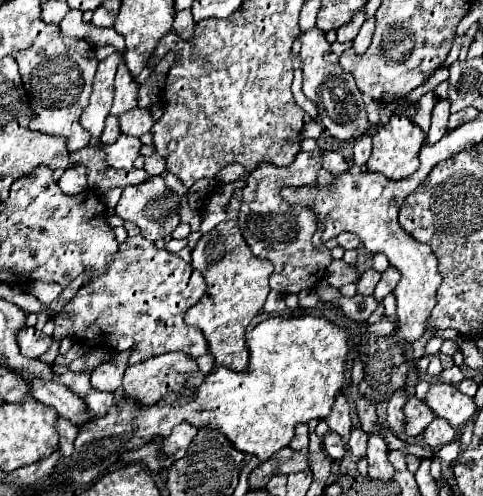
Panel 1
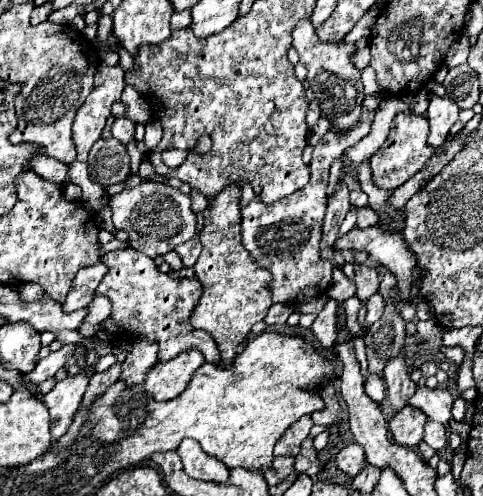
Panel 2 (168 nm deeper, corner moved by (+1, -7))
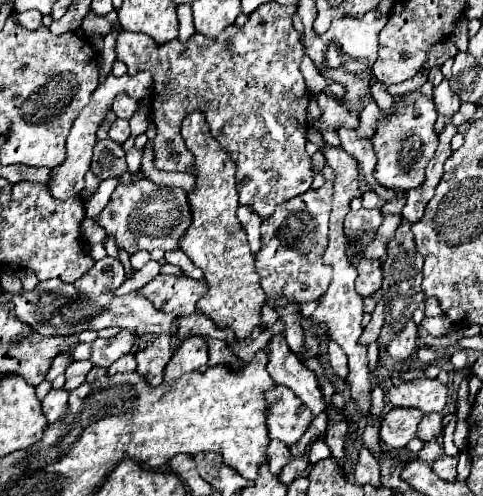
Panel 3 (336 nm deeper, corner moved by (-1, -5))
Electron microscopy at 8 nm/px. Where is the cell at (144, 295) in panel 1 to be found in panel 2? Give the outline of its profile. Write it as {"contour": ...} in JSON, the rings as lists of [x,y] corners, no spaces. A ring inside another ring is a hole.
{"contour":[[[122,248],[122,250],[108,252],[100,260],[110,270],[104,276],[102,284],[98,286],[96,294],[98,296],[104,294],[112,300],[112,318],[120,324],[122,338],[158,340],[160,344],[158,356],[162,362],[168,362],[170,358],[190,348],[198,348],[204,354],[206,362],[220,364],[220,352],[212,336],[208,332],[194,330],[188,322],[194,306],[198,304],[198,298],[202,296],[202,284],[196,278],[194,280],[188,280],[188,278],[174,280],[166,274],[160,274],[154,260],[134,248]]]}

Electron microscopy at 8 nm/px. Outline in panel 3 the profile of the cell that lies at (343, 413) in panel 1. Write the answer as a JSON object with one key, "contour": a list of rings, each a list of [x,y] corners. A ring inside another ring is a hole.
{"contour":[[[274,336],[270,340],[270,362],[268,362],[270,376],[290,388],[304,406],[312,410],[314,416],[326,410],[326,400],[322,396],[320,382],[316,374],[302,364],[302,360],[288,348],[284,336]]]}

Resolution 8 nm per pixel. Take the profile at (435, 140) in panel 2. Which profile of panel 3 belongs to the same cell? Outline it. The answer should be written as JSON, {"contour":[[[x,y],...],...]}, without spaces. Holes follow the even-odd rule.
{"contour":[[[442,80],[436,88],[434,88],[434,104],[438,110],[438,120],[434,124],[434,130],[440,132],[452,118],[452,114],[460,108],[460,98],[450,90],[448,80]]]}

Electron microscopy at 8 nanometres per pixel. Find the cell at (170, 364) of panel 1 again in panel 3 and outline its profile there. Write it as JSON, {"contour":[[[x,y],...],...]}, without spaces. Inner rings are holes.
{"contour":[[[192,336],[180,346],[180,350],[172,356],[168,366],[164,368],[164,382],[172,384],[184,372],[190,372],[190,370],[204,372],[206,368],[208,368],[208,346],[204,338]]]}

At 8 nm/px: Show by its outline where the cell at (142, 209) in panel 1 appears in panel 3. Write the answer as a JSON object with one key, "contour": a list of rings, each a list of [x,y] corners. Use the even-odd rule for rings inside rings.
{"contour":[[[144,178],[138,182],[118,184],[108,206],[98,214],[96,222],[106,230],[108,236],[114,236],[116,244],[128,254],[134,254],[138,250],[152,252],[154,248],[166,252],[180,248],[180,238],[192,224],[192,212],[188,194],[182,188],[158,186]]]}

